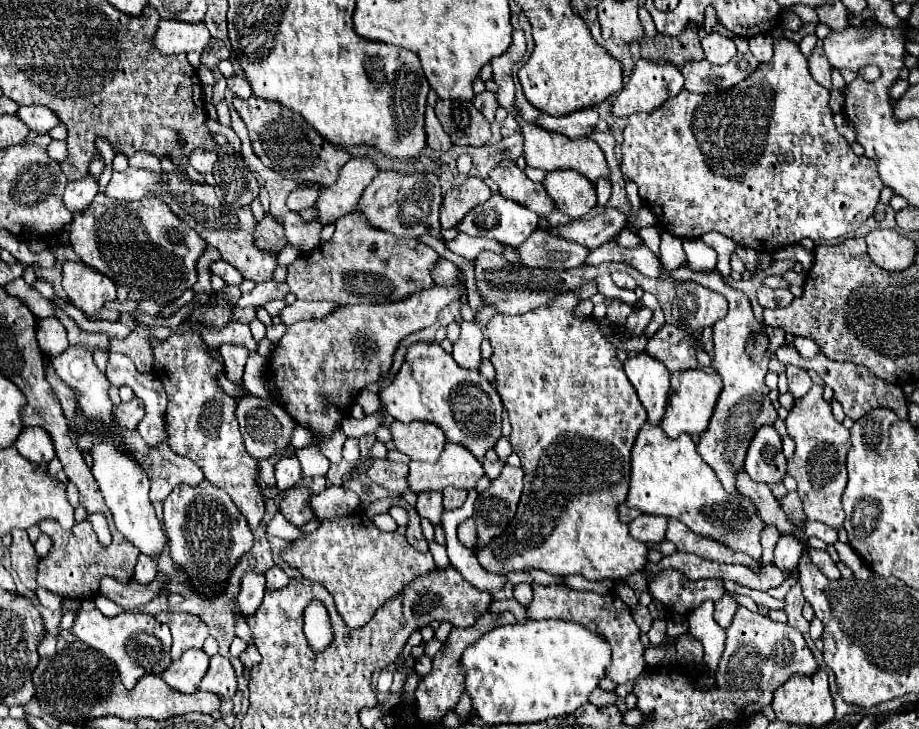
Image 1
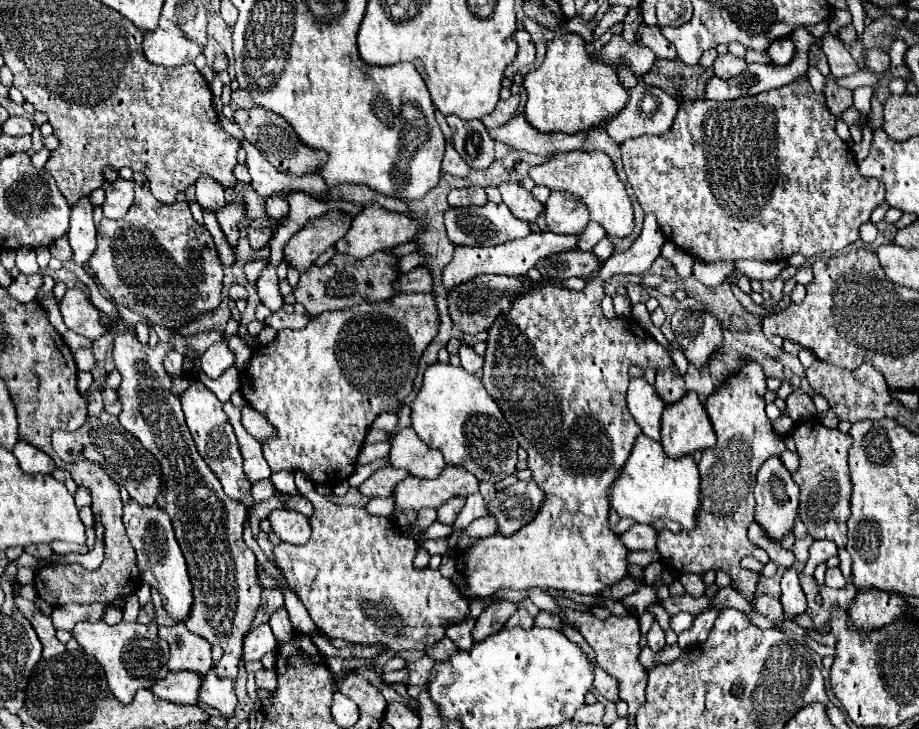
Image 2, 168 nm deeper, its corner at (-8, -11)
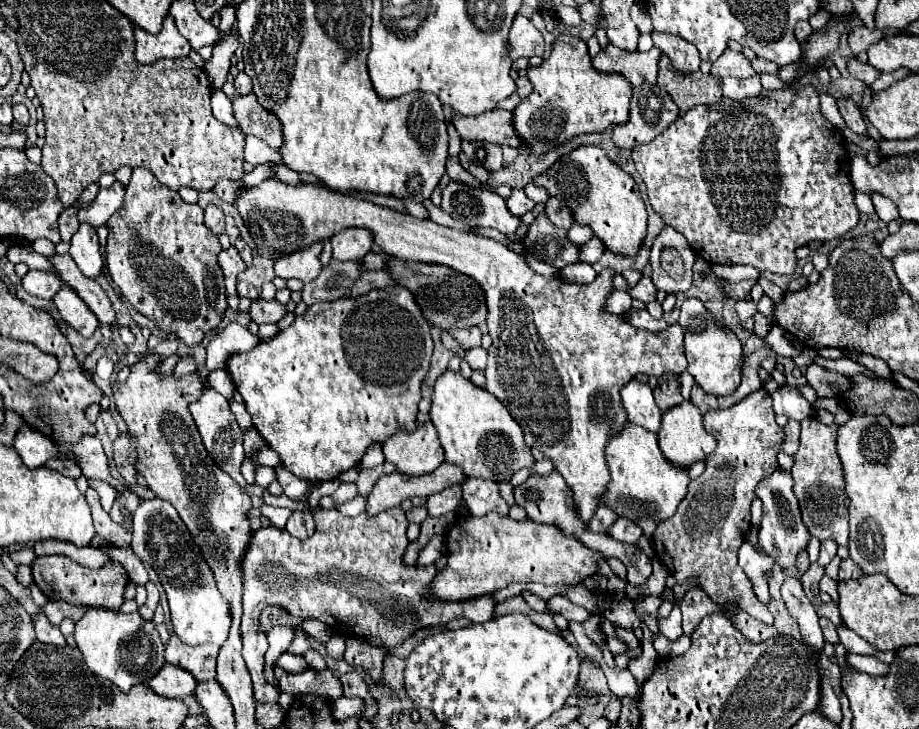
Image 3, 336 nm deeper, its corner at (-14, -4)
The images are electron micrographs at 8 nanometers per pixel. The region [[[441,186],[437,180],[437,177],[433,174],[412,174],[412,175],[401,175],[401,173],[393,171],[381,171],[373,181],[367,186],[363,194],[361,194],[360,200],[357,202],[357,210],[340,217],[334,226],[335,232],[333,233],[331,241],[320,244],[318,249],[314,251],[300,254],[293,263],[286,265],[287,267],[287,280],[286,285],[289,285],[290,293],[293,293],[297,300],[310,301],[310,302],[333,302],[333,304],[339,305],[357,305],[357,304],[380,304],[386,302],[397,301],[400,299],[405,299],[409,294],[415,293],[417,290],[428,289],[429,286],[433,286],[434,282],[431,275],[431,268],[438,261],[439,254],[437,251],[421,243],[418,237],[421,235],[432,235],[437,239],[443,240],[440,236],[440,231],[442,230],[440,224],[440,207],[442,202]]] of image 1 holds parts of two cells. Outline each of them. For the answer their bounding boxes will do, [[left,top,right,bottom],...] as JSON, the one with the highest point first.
[[357,171,443,240],[285,210,440,305]]

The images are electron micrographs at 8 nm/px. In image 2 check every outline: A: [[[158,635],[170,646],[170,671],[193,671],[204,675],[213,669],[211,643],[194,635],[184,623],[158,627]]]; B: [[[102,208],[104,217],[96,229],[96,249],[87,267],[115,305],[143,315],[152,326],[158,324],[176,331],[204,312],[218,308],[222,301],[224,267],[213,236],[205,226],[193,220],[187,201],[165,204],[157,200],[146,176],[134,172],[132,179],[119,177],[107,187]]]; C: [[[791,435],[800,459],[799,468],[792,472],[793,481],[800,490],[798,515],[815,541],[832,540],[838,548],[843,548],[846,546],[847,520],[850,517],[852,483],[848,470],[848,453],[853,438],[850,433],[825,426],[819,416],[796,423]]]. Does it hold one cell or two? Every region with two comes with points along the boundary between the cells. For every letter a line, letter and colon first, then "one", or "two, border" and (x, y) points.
A: one
B: two, border (132, 178), (133, 202), (124, 216), (119, 219), (104, 217)
C: one

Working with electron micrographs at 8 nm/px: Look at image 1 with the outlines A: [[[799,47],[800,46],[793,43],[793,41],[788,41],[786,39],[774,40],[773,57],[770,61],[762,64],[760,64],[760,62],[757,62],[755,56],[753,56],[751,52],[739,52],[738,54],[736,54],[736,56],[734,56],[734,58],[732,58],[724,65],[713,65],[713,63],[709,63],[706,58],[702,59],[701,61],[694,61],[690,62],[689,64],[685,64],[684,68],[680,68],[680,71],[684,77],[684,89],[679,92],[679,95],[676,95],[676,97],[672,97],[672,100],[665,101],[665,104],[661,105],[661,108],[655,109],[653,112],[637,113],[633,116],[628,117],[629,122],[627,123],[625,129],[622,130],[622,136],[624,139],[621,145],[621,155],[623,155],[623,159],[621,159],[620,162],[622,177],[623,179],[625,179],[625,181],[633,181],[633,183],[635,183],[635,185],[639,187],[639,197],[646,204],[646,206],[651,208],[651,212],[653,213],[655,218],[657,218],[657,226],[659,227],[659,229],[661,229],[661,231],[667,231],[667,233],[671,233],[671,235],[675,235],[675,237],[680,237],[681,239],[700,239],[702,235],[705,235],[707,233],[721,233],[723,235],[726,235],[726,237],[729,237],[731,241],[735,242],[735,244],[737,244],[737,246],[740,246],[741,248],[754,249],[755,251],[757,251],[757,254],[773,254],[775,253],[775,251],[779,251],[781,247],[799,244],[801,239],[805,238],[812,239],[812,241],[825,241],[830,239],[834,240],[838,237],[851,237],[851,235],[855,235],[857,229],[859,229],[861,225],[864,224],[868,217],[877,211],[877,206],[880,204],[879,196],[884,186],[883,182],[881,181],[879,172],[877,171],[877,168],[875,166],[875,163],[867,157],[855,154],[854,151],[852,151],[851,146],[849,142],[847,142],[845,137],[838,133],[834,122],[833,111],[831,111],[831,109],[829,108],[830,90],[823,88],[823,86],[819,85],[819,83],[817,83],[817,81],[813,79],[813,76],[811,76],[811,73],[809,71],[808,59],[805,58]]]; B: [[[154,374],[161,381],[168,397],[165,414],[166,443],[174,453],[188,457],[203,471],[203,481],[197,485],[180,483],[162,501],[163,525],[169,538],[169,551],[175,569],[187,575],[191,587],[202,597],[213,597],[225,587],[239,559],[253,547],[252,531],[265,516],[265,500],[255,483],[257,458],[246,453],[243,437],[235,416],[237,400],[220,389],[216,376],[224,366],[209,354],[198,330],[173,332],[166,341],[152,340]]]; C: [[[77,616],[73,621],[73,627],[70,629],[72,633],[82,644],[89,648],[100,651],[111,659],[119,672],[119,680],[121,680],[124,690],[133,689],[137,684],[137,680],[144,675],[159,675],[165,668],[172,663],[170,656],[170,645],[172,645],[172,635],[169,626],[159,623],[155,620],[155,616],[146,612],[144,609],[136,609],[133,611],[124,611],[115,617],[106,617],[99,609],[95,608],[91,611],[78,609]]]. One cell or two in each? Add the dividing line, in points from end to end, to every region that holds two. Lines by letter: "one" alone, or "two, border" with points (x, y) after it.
A: two, border (760, 64), (751, 74), (728, 88), (705, 93), (693, 92), (687, 88), (684, 89)
B: two, border (203, 478), (215, 484), (231, 499), (245, 519), (245, 523), (251, 529)
C: one

